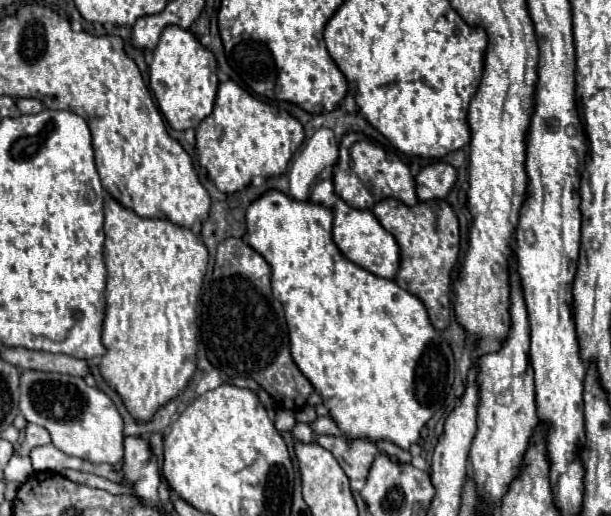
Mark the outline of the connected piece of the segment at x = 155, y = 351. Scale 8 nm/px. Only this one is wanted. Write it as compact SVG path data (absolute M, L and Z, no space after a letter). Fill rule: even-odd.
M106 196L104 200L103 228L108 306L102 326L102 344L106 346L106 354L102 356L100 372L122 396L124 406L136 420L150 420L162 404L186 388L196 370L196 304L208 266L208 250L200 236L196 236L190 228L180 228L178 224L162 218L142 218L130 208L124 208L112 196Z

